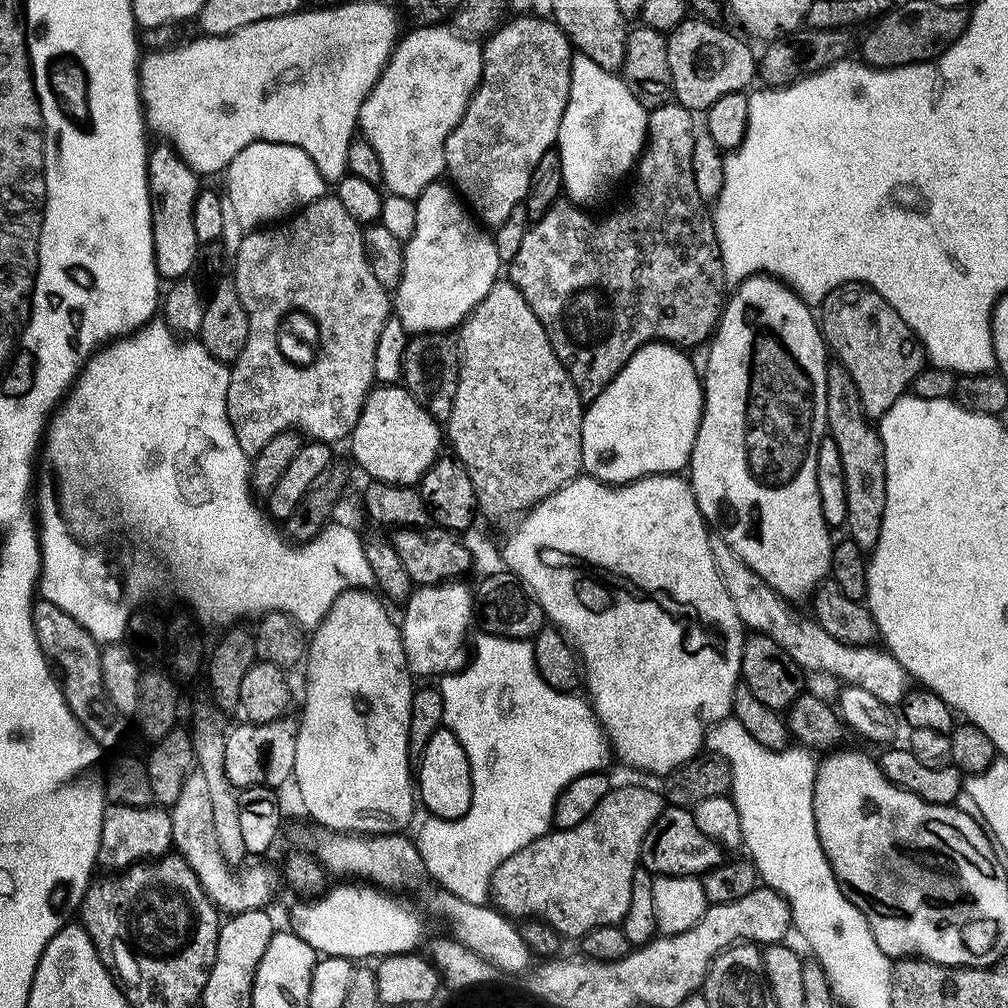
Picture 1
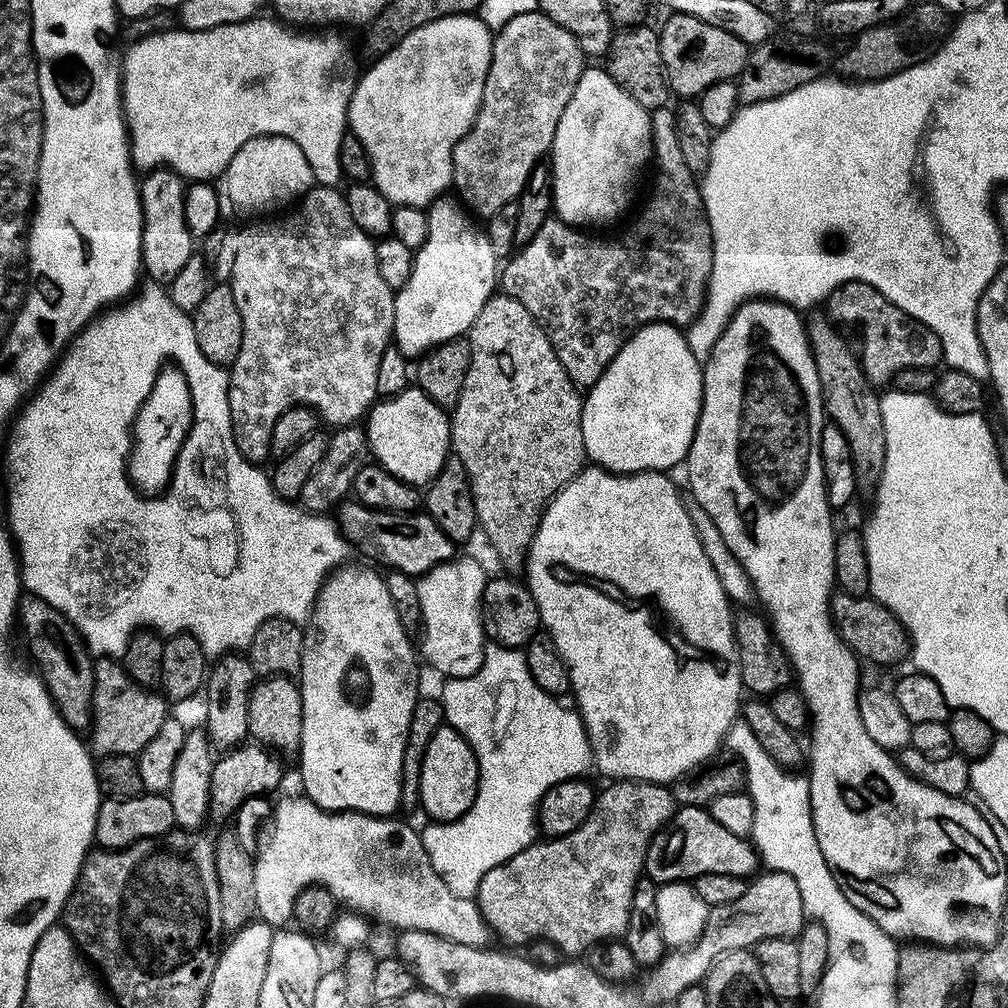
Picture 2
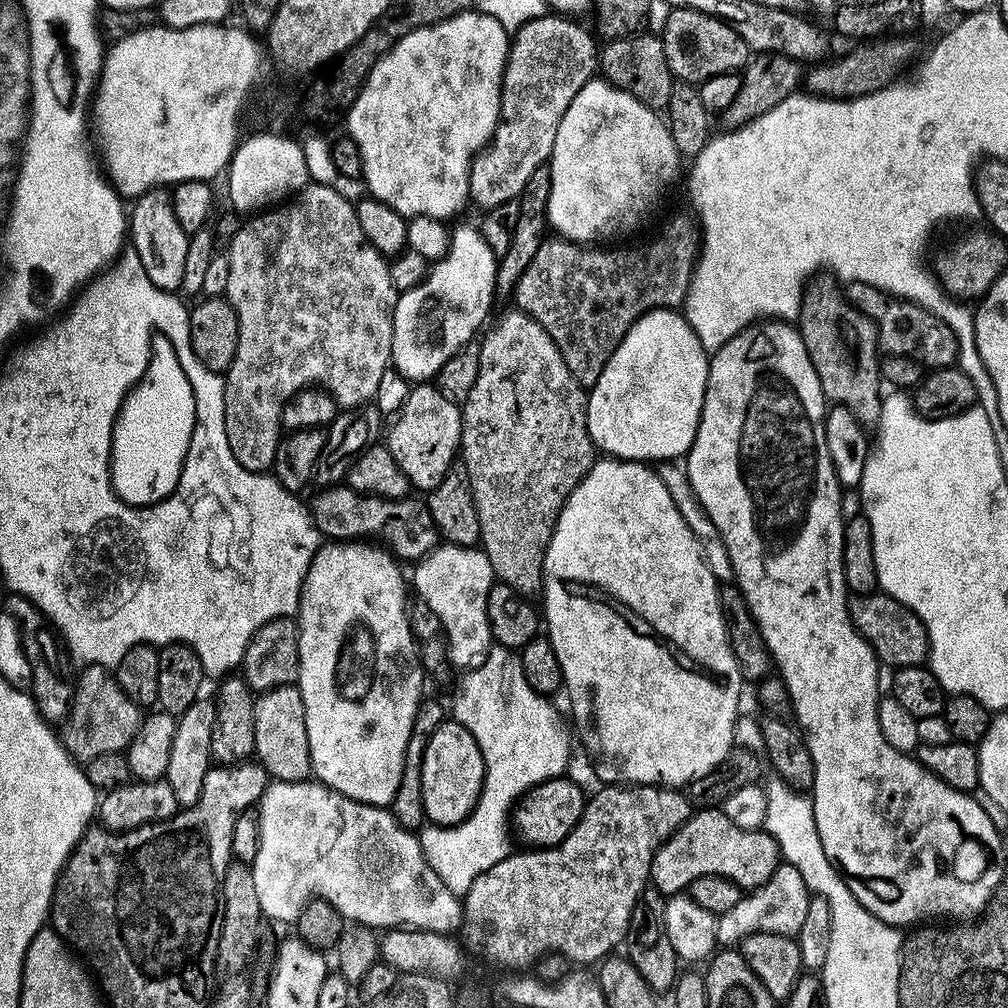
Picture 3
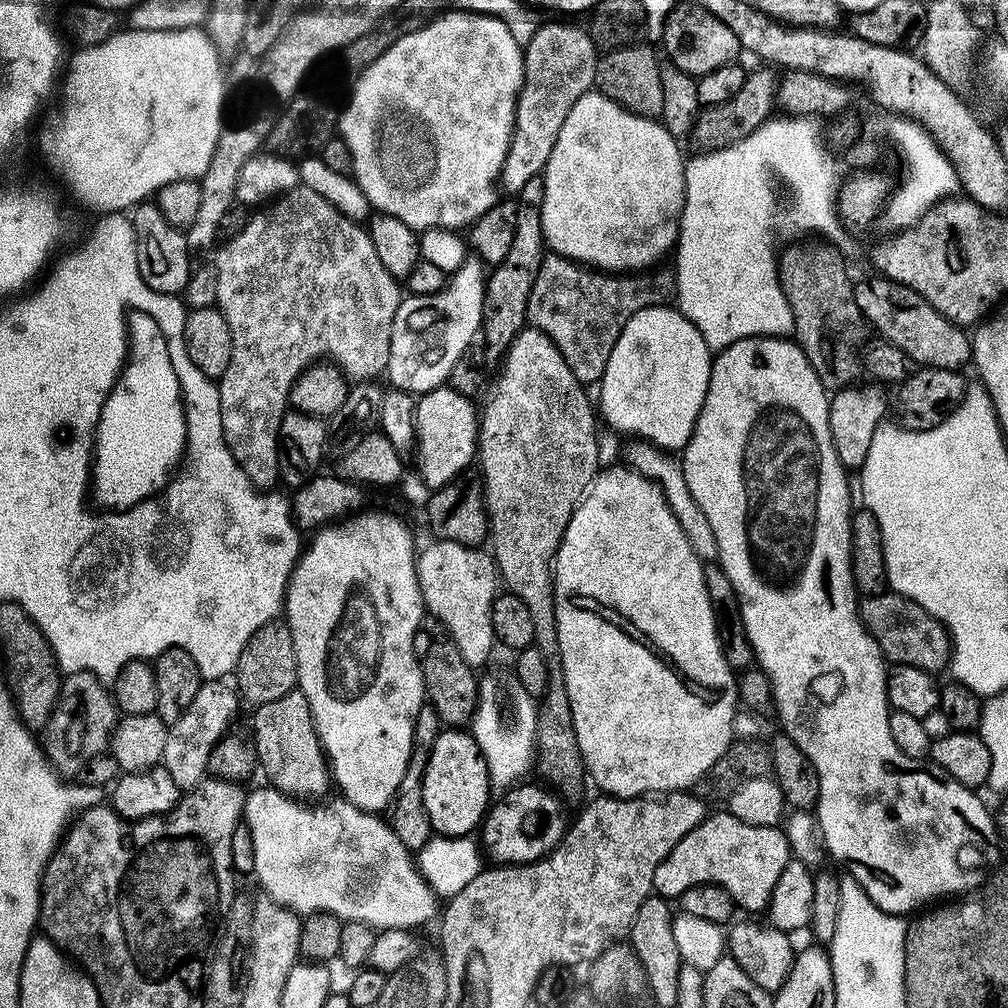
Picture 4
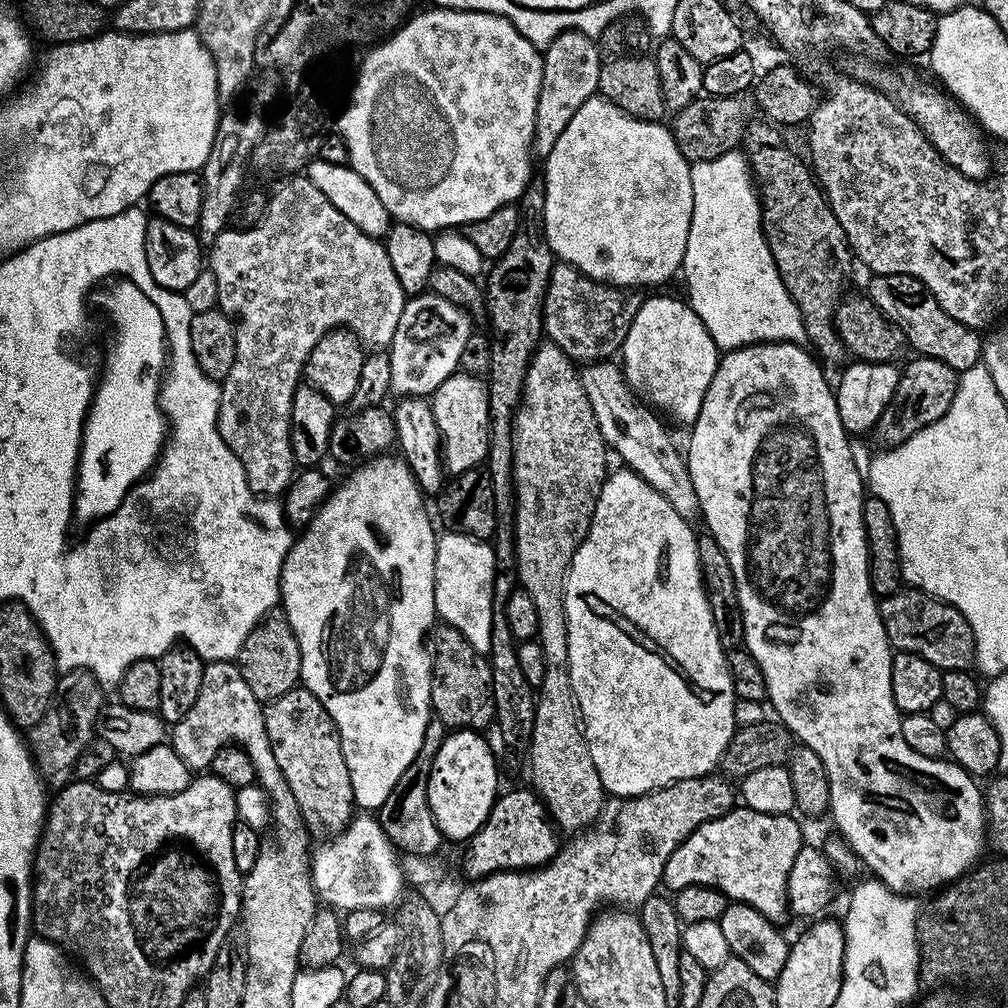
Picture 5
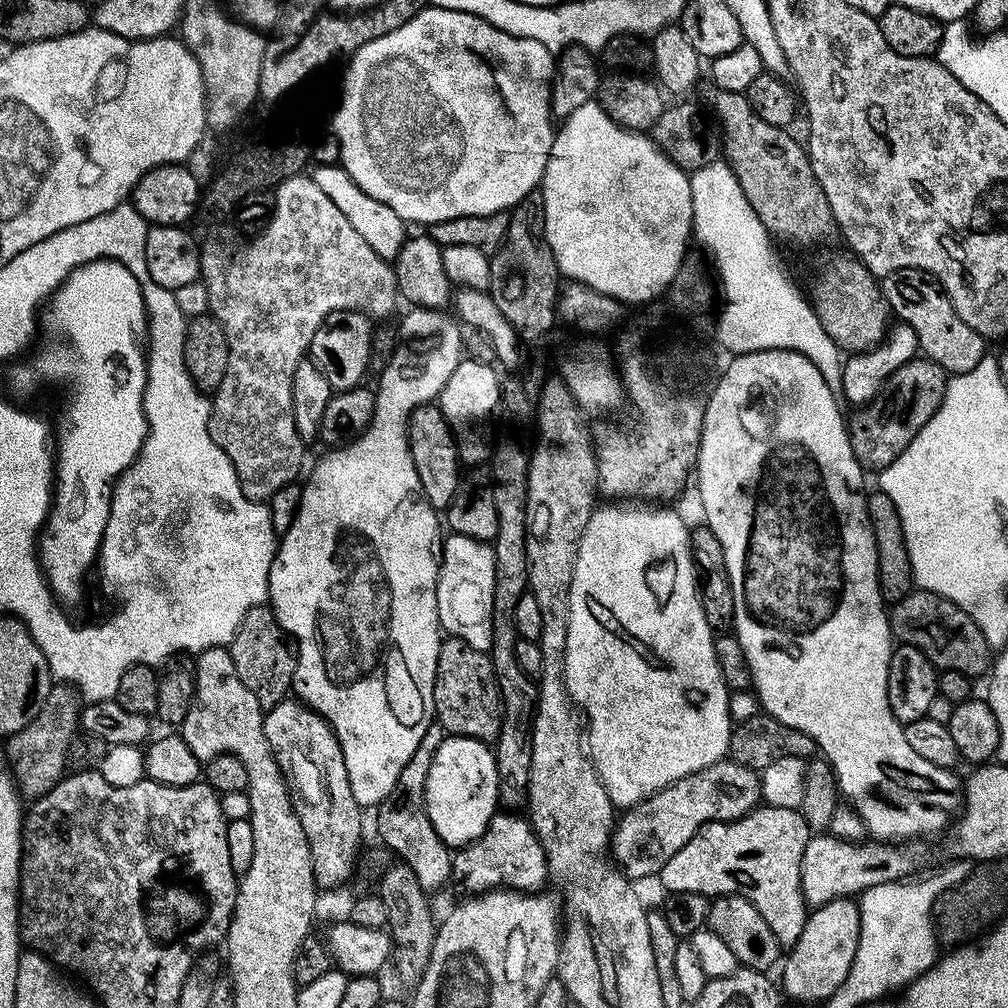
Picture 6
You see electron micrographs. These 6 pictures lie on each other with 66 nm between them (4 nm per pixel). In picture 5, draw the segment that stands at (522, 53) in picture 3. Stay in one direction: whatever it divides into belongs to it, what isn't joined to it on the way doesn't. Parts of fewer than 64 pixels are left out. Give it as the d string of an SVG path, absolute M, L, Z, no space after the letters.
M563 32L548 43L542 55L542 84L538 94L532 146L537 157L546 158L550 150L554 150L554 142L558 142L558 134L562 134L570 118L578 114L578 106L582 106L582 102L599 93L602 52L593 37L581 32Z

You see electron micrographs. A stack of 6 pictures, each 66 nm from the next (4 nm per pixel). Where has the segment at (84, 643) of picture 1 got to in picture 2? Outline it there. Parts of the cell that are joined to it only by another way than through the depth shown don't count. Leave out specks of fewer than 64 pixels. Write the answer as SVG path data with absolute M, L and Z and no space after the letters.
M31 594L21 595L18 605L18 624L32 641L28 648L36 659L35 667L60 716L71 728L87 729L92 723L92 695L94 694L94 660L75 626L54 606Z

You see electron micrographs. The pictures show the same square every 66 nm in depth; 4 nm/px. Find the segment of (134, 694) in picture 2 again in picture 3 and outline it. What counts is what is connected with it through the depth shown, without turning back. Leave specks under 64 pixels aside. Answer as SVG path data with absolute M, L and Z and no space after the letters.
M89 664L74 684L72 710L63 721L62 743L73 760L87 762L107 752L123 753L140 733L141 705L124 692L115 675L105 665Z

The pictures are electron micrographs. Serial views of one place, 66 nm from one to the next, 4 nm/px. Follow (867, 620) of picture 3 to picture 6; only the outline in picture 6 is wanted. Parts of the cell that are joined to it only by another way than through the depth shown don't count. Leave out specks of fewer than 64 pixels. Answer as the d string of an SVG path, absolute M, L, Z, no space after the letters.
M923 590L909 592L891 605L888 625L899 643L922 650L937 670L958 670L970 678L983 677L989 671L990 649L982 630L978 630L967 612L938 594Z

